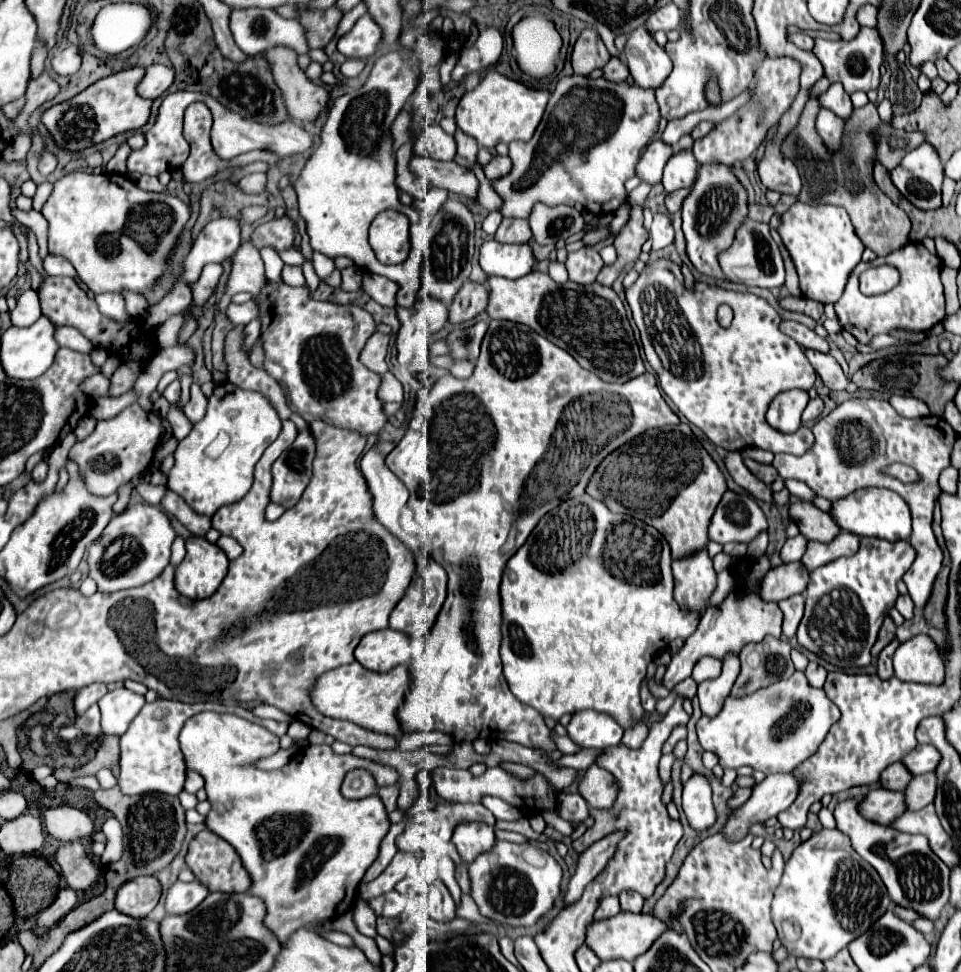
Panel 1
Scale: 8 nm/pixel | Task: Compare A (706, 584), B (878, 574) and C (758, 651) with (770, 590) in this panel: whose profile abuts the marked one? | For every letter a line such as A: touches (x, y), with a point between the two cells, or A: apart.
A: apart
B: touches (807, 583)
C: apart

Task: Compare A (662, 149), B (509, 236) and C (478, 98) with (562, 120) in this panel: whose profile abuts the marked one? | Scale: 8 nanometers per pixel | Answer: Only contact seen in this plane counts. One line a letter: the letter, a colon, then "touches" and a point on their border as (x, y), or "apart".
A: touches (642, 153)
B: touches (514, 217)
C: touches (537, 125)

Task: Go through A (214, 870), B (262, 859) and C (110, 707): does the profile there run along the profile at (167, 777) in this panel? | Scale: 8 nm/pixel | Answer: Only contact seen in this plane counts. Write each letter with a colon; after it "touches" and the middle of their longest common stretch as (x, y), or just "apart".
A: apart
B: touches (221, 712)
C: touches (133, 719)

